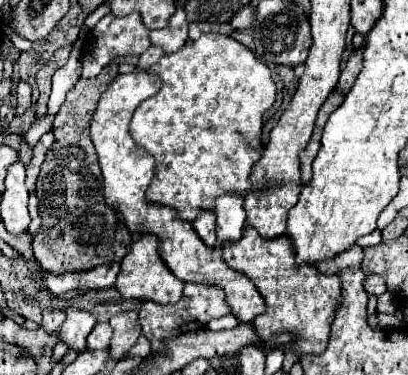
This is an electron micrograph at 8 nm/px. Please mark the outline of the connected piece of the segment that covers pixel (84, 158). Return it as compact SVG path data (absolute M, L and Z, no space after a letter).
M110 63L94 79L80 79L68 91L54 119L56 141L46 153L42 171L36 181L40 199L42 227L34 237L34 257L44 271L68 273L88 271L102 263L120 263L130 251L130 245L110 245L118 235L118 217L104 201L104 181L98 167L96 149L90 139L90 119L98 99L118 77L118 65Z

